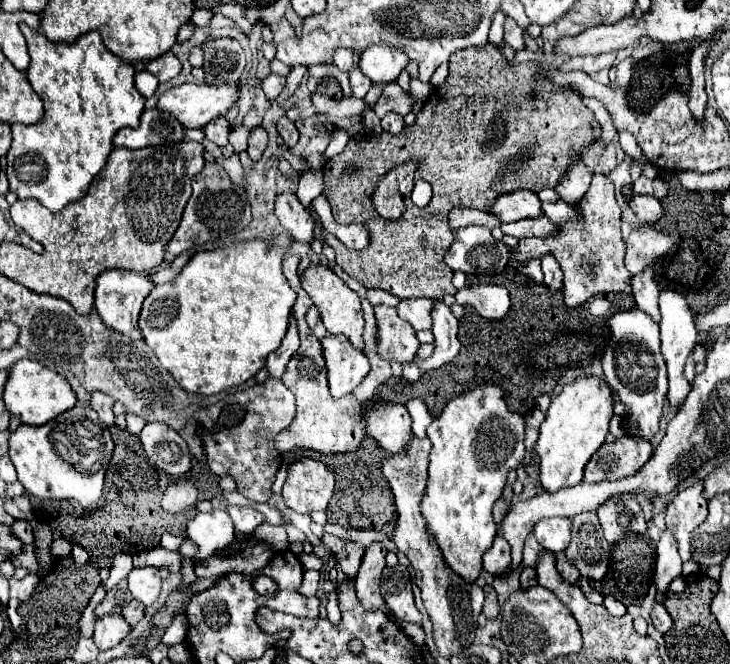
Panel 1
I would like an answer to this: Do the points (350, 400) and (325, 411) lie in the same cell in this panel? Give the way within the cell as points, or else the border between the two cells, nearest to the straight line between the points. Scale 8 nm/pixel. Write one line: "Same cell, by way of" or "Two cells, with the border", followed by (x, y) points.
Same cell, by way of (338, 410)

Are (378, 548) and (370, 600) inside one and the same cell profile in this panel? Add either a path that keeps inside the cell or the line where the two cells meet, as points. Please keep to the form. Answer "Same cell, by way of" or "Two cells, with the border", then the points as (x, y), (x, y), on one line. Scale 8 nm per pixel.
Same cell, by way of (368, 598)

